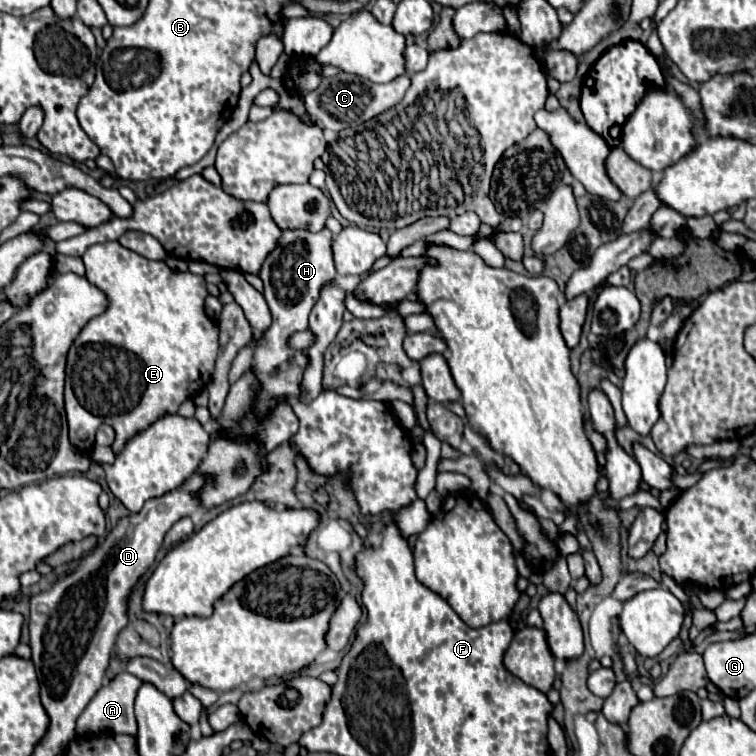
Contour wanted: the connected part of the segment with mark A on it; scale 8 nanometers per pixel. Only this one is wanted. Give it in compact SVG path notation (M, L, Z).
M117 678L117 682L109 682L107 686L103 686L95 698L87 704L87 708L83 710L83 714L77 720L77 732L85 734L87 730L91 732L109 732L109 734L129 734L129 736L137 736L137 724L135 724L135 714L133 714L133 700L135 700L135 692L139 690L139 684L143 684L139 678Z

